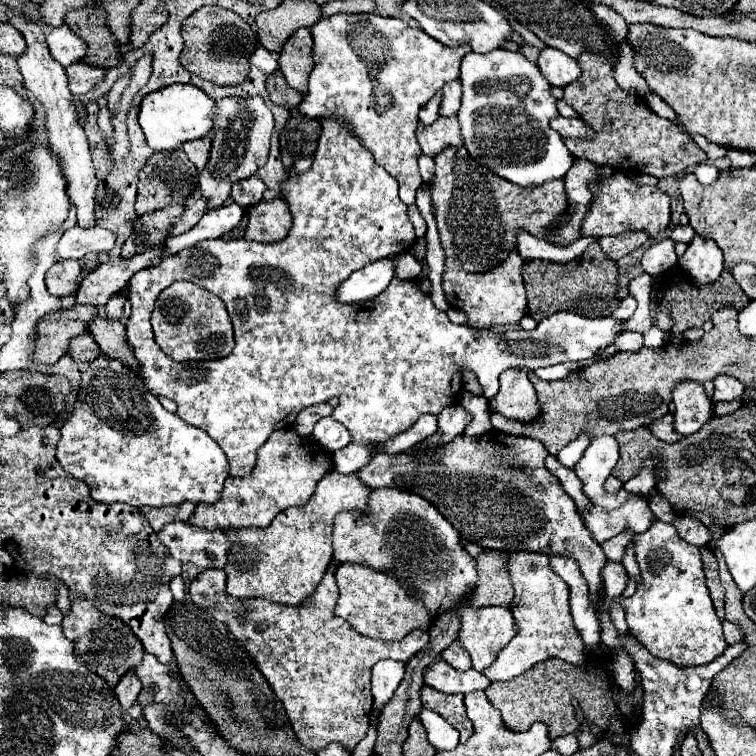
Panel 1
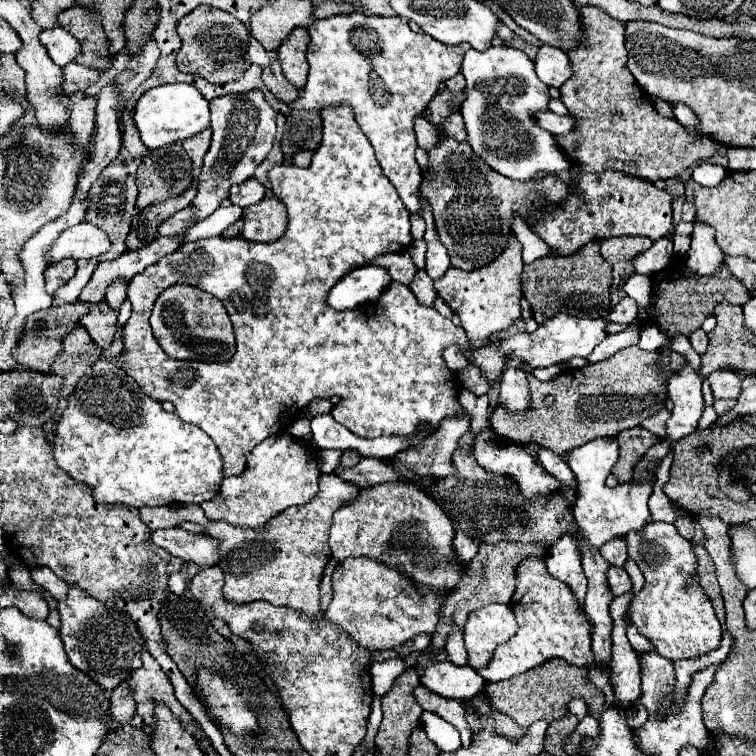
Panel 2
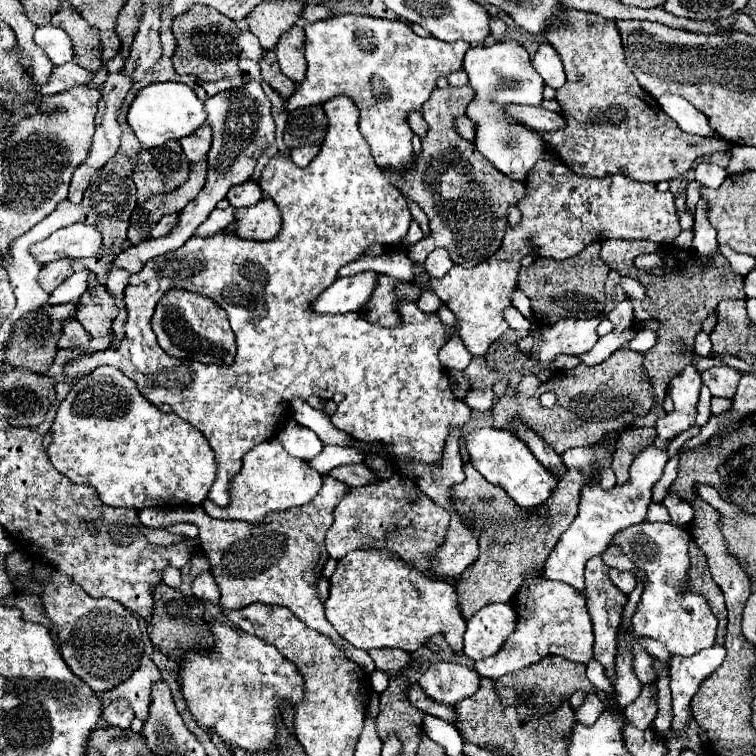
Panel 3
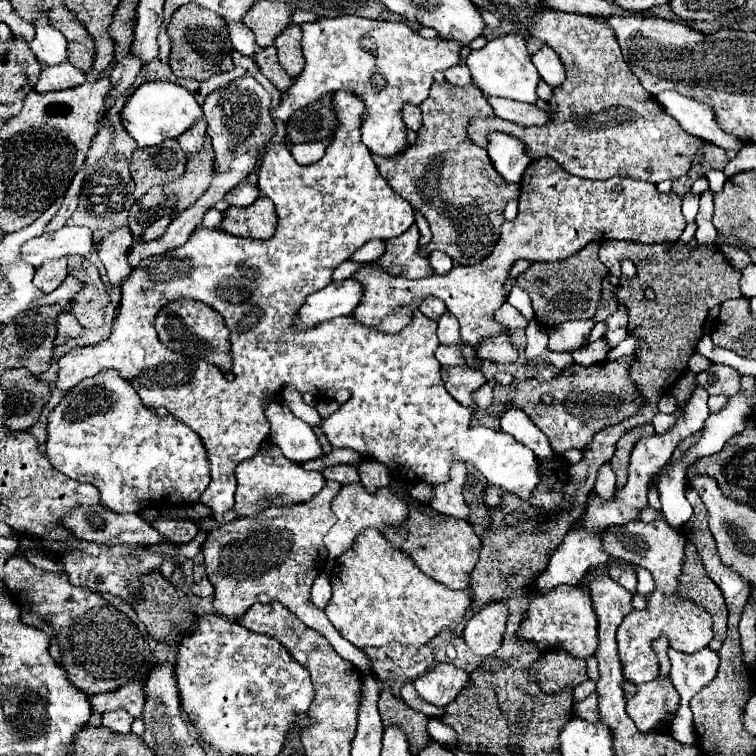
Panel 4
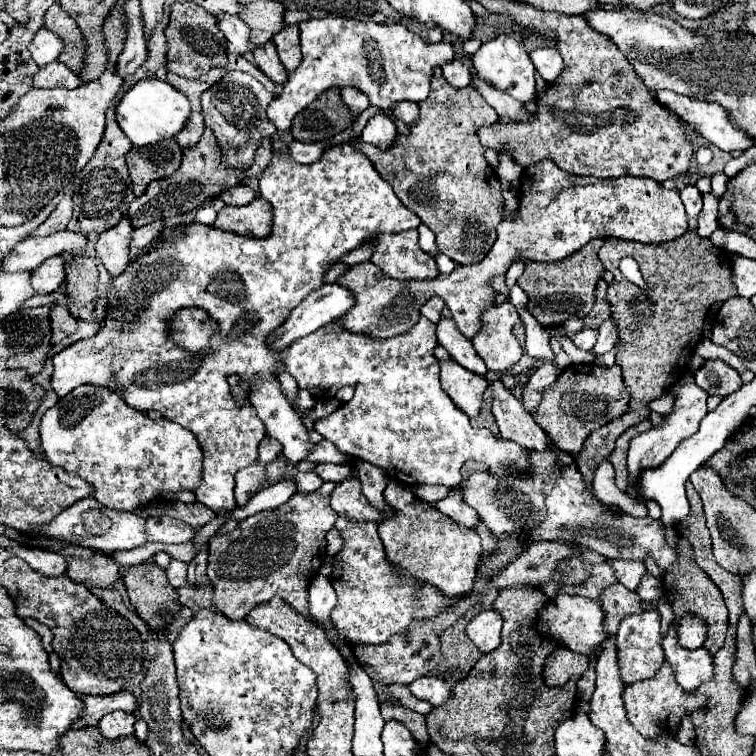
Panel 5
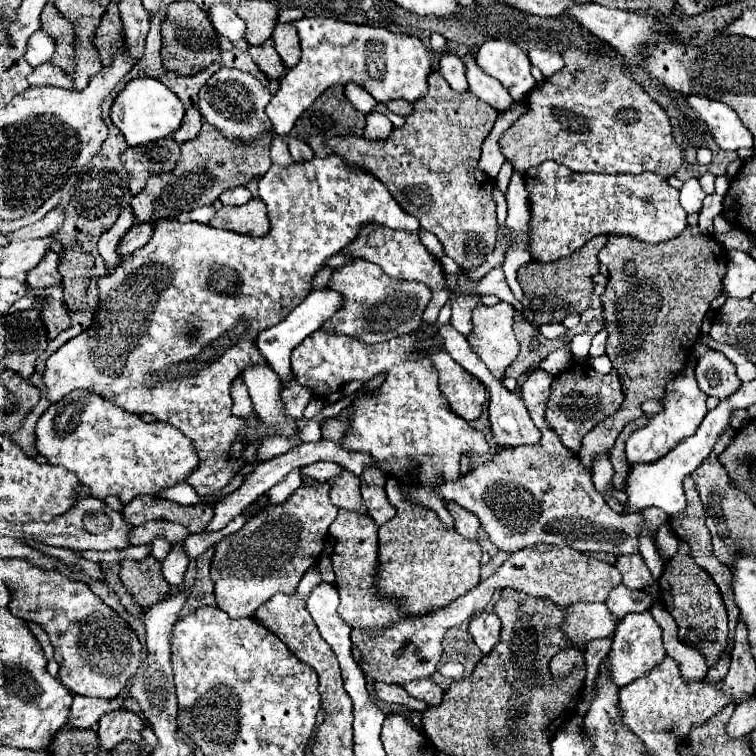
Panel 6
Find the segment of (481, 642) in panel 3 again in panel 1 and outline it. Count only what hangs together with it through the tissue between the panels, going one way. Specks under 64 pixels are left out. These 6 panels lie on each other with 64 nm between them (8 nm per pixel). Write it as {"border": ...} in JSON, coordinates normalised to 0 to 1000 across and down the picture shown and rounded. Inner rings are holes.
{"border":[[[614,802],[614,804],[608,804],[608,812],[611,812],[611,831],[608,831],[606,847],[614,849],[614,857],[619,860],[622,870],[624,870],[624,884],[638,889],[656,873],[656,865],[672,852],[672,847],[680,844],[680,839],[683,839],[680,815],[677,815],[675,804],[667,804],[667,802],[646,802],[646,804]]]}

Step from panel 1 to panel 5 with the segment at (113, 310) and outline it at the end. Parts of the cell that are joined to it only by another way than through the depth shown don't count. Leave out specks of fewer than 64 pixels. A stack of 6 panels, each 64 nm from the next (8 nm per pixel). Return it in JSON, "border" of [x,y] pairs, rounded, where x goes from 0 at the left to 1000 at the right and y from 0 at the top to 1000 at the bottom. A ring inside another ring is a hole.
{"border":[[[164,286],[148,304],[140,304],[132,310],[127,320],[127,339],[135,344],[138,354],[148,362],[156,365],[172,344],[172,310],[175,310],[175,296],[172,288]]]}

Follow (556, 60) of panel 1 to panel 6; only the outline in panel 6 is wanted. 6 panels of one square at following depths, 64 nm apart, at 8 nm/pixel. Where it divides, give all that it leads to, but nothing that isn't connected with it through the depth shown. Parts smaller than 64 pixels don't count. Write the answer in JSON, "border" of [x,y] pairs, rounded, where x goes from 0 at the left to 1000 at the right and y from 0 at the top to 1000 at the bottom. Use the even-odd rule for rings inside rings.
{"border":[[[701,66],[698,77],[706,87],[712,87],[717,93],[717,98],[722,103],[728,103],[730,98],[735,98],[738,93],[746,90],[746,79],[741,71],[728,69],[728,66]]]}

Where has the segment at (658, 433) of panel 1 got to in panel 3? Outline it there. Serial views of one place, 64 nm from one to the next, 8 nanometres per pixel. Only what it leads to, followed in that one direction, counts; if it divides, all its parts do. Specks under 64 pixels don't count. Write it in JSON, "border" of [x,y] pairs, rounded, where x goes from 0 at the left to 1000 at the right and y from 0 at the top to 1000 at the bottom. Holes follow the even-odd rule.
{"border":[[[799,317],[794,341],[802,347],[810,357],[823,360],[839,370],[844,370],[854,381],[854,394],[833,394],[836,407],[839,407],[839,437],[865,437],[870,450],[868,455],[852,466],[852,479],[849,489],[857,497],[857,505],[862,508],[868,532],[862,542],[849,550],[836,556],[836,563],[865,563],[870,550],[878,550],[876,532],[881,526],[884,508],[892,497],[897,497],[907,481],[915,479],[918,471],[918,444],[929,437],[929,426],[937,421],[937,415],[950,405],[952,397],[968,394],[968,397],[984,397],[984,368],[974,362],[963,344],[950,333],[944,341],[937,344],[937,349],[923,349],[923,341],[915,331],[884,325],[878,331],[878,347],[870,354],[862,357],[844,357],[839,352],[839,341],[847,336],[862,336],[870,333],[870,323],[854,320],[854,317]],[[902,455],[907,455],[907,466],[902,466]]]}

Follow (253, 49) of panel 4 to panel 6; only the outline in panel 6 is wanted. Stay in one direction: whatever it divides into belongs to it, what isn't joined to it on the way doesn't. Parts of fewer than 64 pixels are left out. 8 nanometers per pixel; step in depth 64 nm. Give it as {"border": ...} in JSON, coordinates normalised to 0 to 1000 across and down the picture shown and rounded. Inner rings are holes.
{"border":[[[280,5],[275,11],[275,24],[286,42],[296,45],[304,56],[315,56],[323,50],[325,32],[317,26],[317,21],[299,5]]]}

